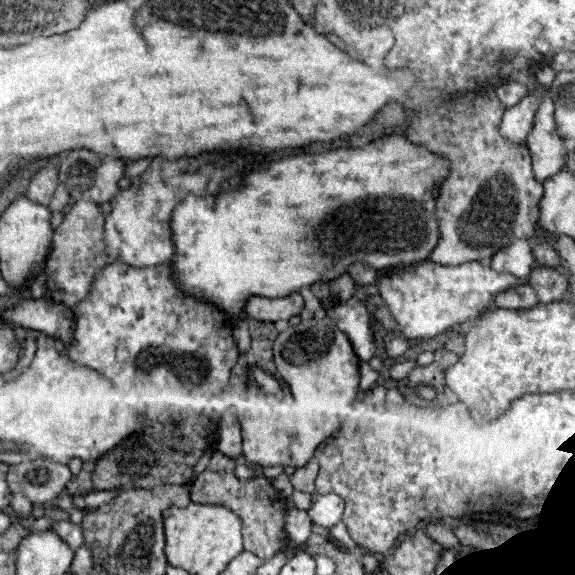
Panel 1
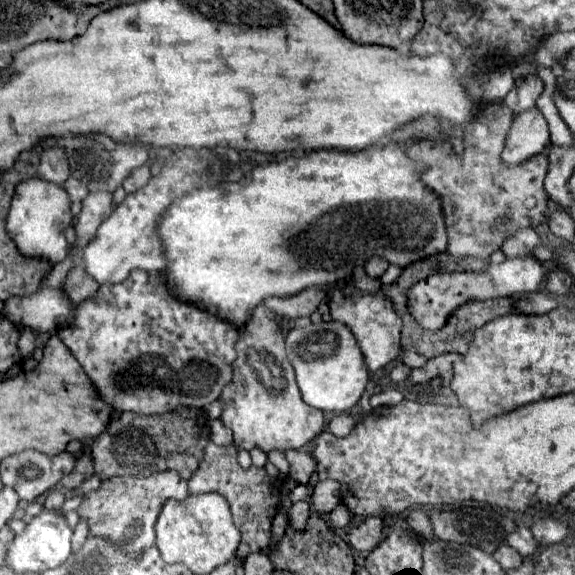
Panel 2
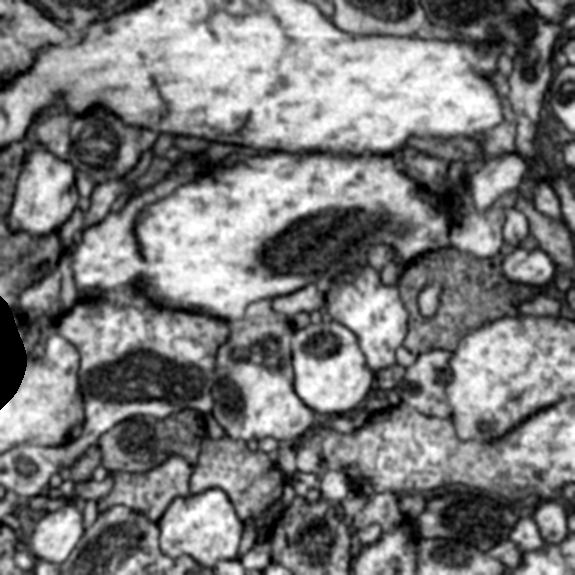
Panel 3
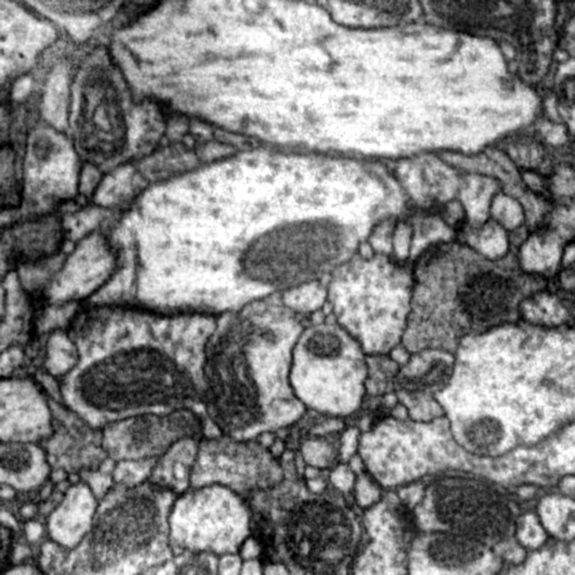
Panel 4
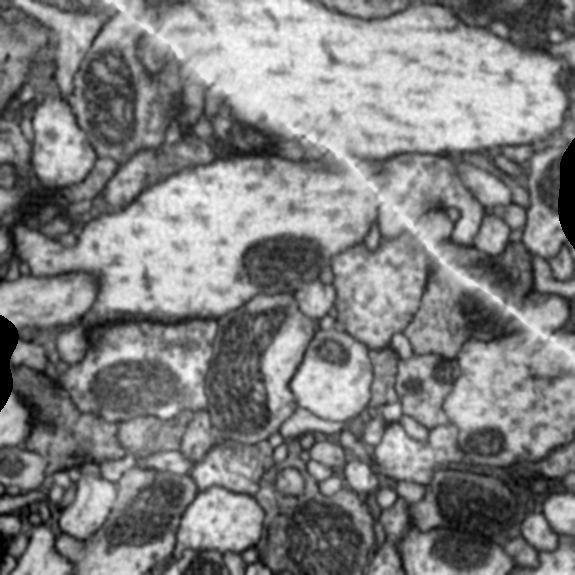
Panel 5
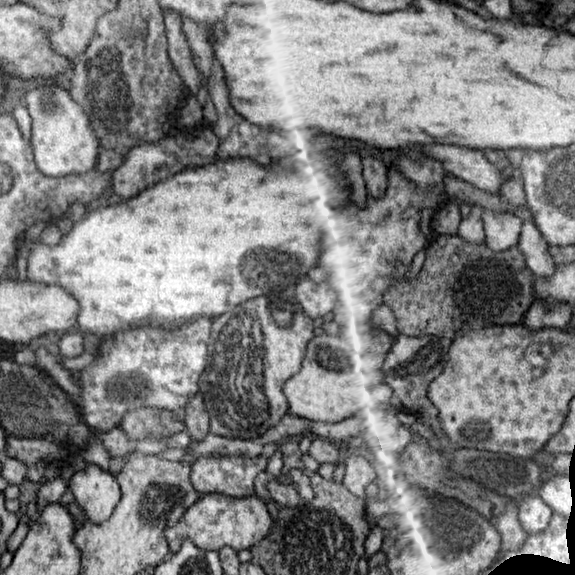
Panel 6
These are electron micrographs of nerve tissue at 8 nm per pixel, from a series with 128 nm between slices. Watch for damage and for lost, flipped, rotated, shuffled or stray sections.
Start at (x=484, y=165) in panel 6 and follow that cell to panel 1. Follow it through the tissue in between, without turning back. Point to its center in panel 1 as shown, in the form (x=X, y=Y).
(x=518, y=259)

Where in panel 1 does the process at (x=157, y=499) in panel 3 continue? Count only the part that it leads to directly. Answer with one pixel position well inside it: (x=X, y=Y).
(x=126, y=536)

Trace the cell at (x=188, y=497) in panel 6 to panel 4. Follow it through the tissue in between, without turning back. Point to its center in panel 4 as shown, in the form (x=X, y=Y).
(x=130, y=530)

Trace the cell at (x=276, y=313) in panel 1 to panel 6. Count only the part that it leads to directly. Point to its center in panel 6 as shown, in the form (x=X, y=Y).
(x=317, y=300)

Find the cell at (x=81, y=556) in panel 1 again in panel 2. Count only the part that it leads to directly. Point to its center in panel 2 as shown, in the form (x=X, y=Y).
(x=81, y=534)

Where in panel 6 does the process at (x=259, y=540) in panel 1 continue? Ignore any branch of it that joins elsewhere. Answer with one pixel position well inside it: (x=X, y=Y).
(x=233, y=477)

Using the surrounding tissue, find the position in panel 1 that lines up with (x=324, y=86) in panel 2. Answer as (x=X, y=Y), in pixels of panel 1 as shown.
(x=315, y=85)

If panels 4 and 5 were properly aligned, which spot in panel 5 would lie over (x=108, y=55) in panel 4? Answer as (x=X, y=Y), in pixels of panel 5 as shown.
(x=114, y=60)

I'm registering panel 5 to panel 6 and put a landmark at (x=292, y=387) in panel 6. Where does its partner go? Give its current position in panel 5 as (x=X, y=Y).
(x=296, y=384)

